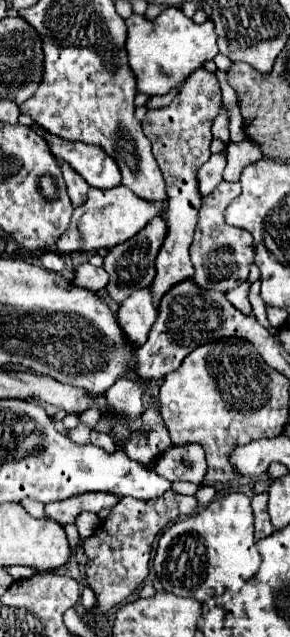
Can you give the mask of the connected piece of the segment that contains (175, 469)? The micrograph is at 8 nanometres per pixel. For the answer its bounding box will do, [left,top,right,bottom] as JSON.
[152,444,206,486]

